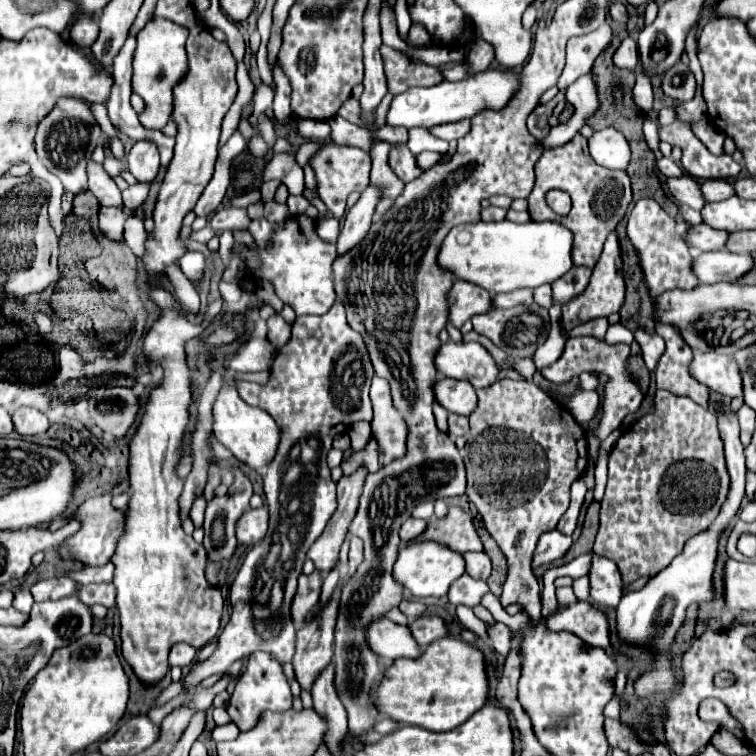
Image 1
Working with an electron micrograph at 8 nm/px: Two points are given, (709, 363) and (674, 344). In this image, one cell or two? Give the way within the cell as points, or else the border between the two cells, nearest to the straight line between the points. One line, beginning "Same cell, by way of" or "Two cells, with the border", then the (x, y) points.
Two cells, with the border (694, 352), (691, 364), (689, 365), (689, 373), (697, 381), (700, 381), (700, 384), (704, 384), (710, 390)

